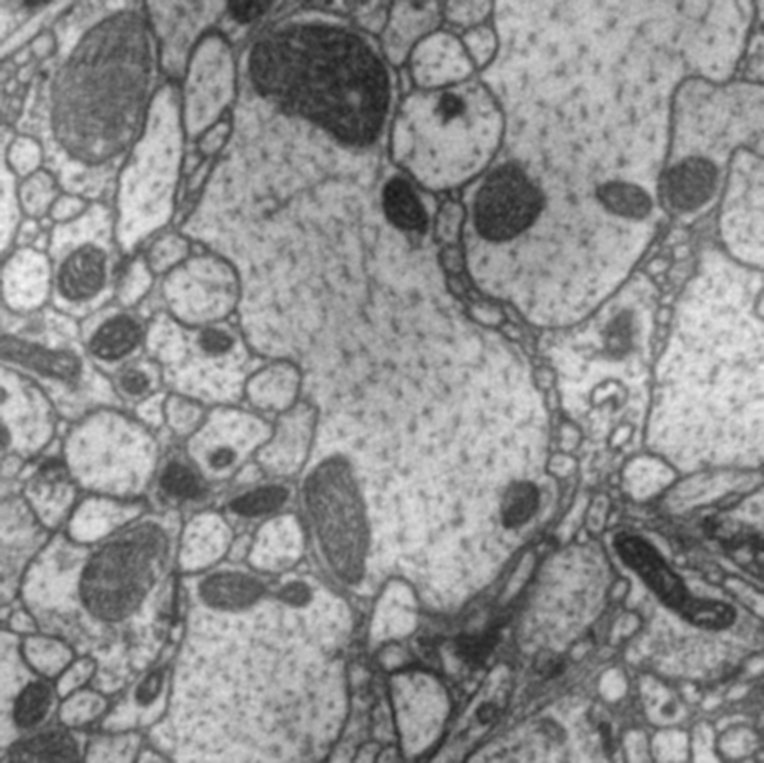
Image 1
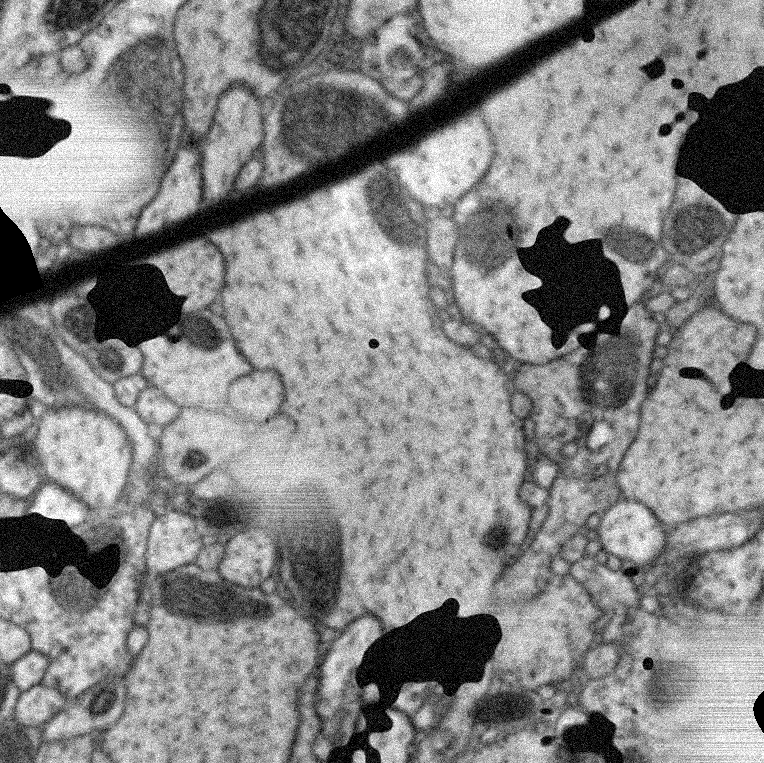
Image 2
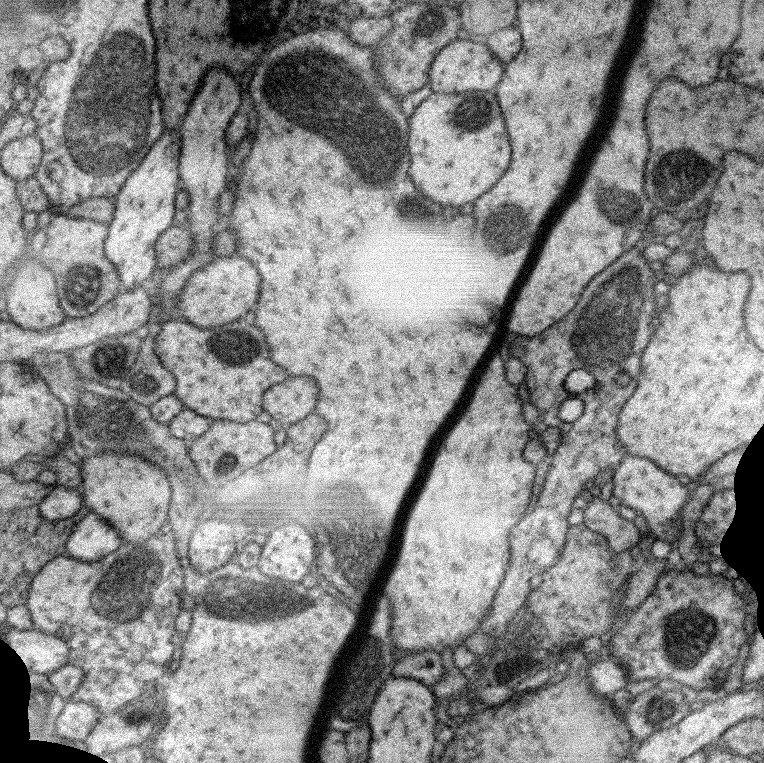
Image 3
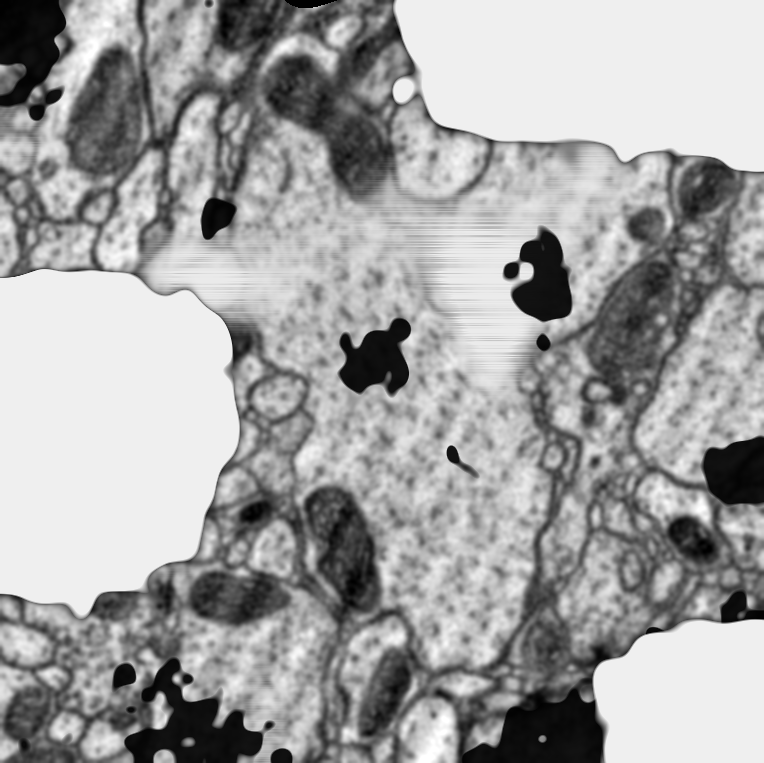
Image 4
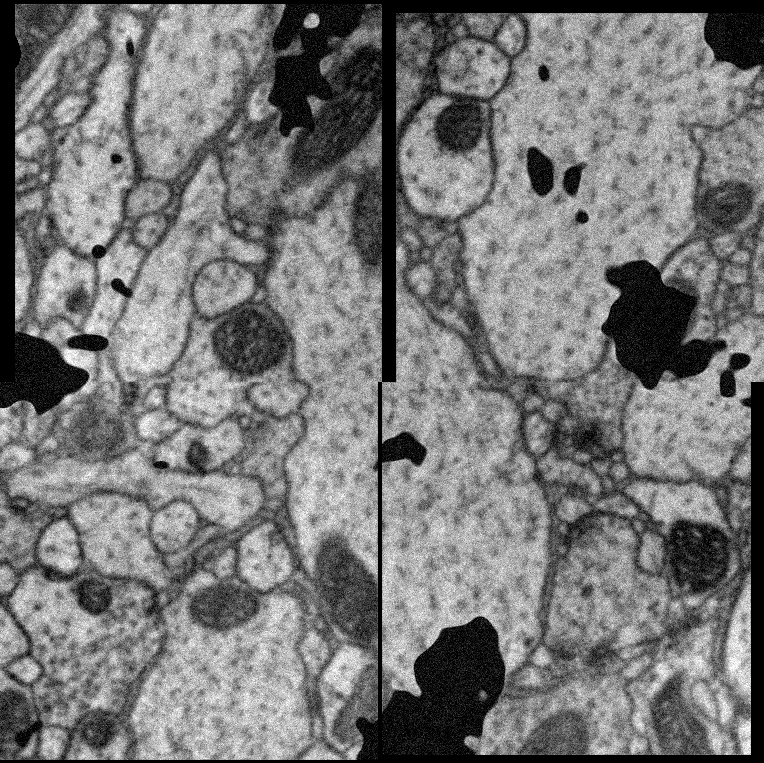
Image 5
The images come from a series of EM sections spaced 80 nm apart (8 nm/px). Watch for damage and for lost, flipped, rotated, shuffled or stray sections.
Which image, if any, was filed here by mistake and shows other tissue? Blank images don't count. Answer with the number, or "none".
none

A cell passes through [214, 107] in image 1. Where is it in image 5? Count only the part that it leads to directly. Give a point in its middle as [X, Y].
[150, 335]

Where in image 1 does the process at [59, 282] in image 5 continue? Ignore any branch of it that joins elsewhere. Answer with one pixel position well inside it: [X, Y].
[85, 261]

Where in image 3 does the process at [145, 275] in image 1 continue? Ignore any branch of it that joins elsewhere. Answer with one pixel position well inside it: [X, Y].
[128, 311]

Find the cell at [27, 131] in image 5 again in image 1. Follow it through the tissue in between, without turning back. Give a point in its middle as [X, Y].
[24, 155]

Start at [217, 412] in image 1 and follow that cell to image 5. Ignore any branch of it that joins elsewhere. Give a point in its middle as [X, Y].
[197, 449]

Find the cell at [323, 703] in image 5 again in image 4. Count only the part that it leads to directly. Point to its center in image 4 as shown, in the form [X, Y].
[379, 677]

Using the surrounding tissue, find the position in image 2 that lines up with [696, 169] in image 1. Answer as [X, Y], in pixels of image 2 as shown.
[696, 213]

